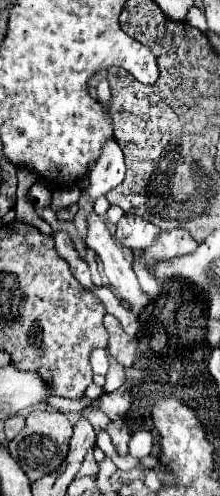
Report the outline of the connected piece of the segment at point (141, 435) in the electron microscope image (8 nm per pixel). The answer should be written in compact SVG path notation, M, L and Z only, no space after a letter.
M139 430L137 433L131 435L131 441L129 441L129 455L135 457L135 459L143 459L151 453L151 447L153 447L153 437L148 430Z

